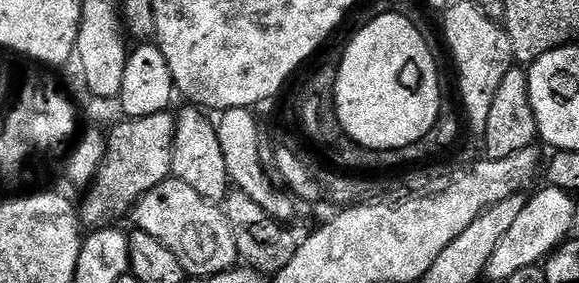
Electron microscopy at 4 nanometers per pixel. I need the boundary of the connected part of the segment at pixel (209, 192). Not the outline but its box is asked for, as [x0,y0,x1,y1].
[172,104,229,203]

